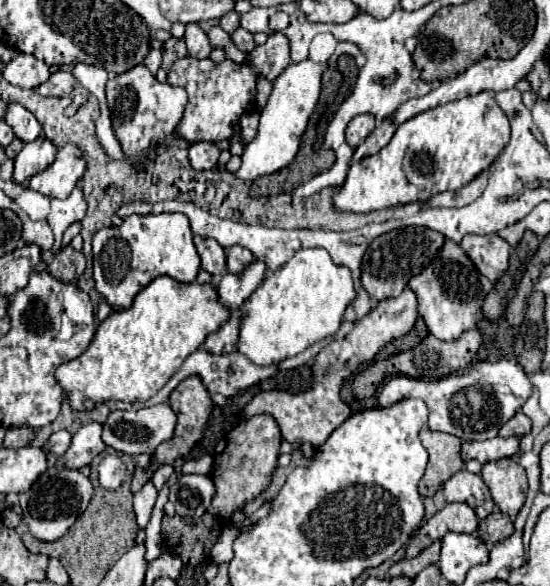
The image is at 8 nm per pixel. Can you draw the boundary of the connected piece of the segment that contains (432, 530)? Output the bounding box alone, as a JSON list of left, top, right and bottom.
[407,503,479,559]

